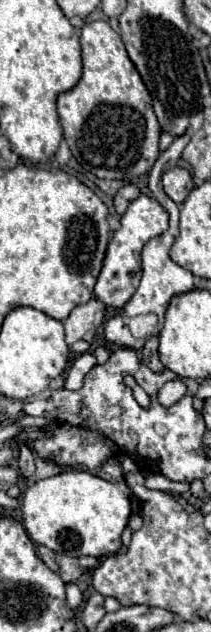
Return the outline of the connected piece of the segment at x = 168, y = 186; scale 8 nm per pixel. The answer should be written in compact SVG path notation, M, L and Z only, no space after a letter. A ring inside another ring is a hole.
M171 168L163 174L163 190L165 194L175 202L175 204L183 204L183 200L187 198L187 194L193 190L193 178L189 174L189 170L185 168Z

